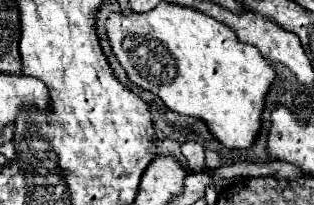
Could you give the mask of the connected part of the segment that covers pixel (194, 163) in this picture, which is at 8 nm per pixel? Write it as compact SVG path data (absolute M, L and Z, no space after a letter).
M195 139L187 141L187 143L183 143L181 151L183 151L183 155L189 163L189 169L193 173L201 173L201 171L207 169L207 165L205 165L205 147L203 147L201 141L195 141Z

